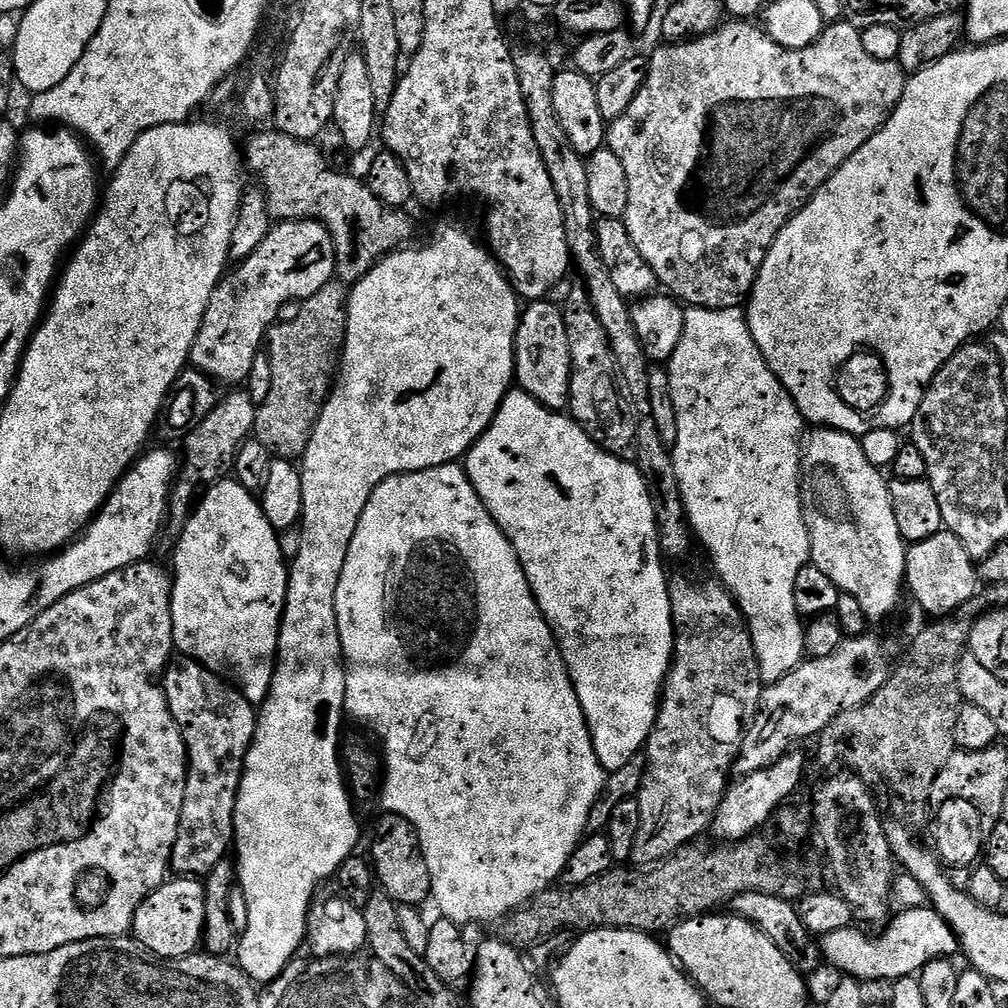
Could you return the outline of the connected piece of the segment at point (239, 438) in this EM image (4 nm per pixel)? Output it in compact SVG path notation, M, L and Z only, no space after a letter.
M232 390L228 397L221 399L214 406L214 410L210 410L210 414L206 414L206 418L202 418L202 422L197 428L193 428L191 432L183 437L184 456L182 452L182 463L179 465L176 473L176 479L172 485L172 494L168 497L168 518L166 521L166 532L172 535L172 538L179 537L187 524L190 513L193 511L194 502L199 501L204 495L206 486L213 483L214 478L228 478L233 475L236 467L236 459L238 458L238 450L244 444L244 441L253 435L256 427L256 403L250 398L250 394L246 390Z

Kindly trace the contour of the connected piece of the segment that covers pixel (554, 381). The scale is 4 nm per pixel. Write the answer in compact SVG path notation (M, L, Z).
M548 298L534 300L521 311L514 342L514 380L519 391L530 394L542 407L563 413L568 407L572 377L570 338L566 338L568 327L561 305L552 302Z

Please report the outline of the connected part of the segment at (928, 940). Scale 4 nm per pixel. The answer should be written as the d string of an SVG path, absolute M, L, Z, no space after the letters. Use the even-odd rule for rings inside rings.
M931 906L897 911L880 930L880 936L871 936L871 931L860 926L834 930L834 934L819 937L820 955L853 980L895 982L904 976L916 976L932 960L952 958L958 952L952 927Z

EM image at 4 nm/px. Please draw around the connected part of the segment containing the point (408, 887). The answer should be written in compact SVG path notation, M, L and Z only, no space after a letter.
M391 814L381 815L372 836L372 856L370 863L375 871L379 887L397 906L420 906L432 894L430 870L418 842L418 834L406 818Z

